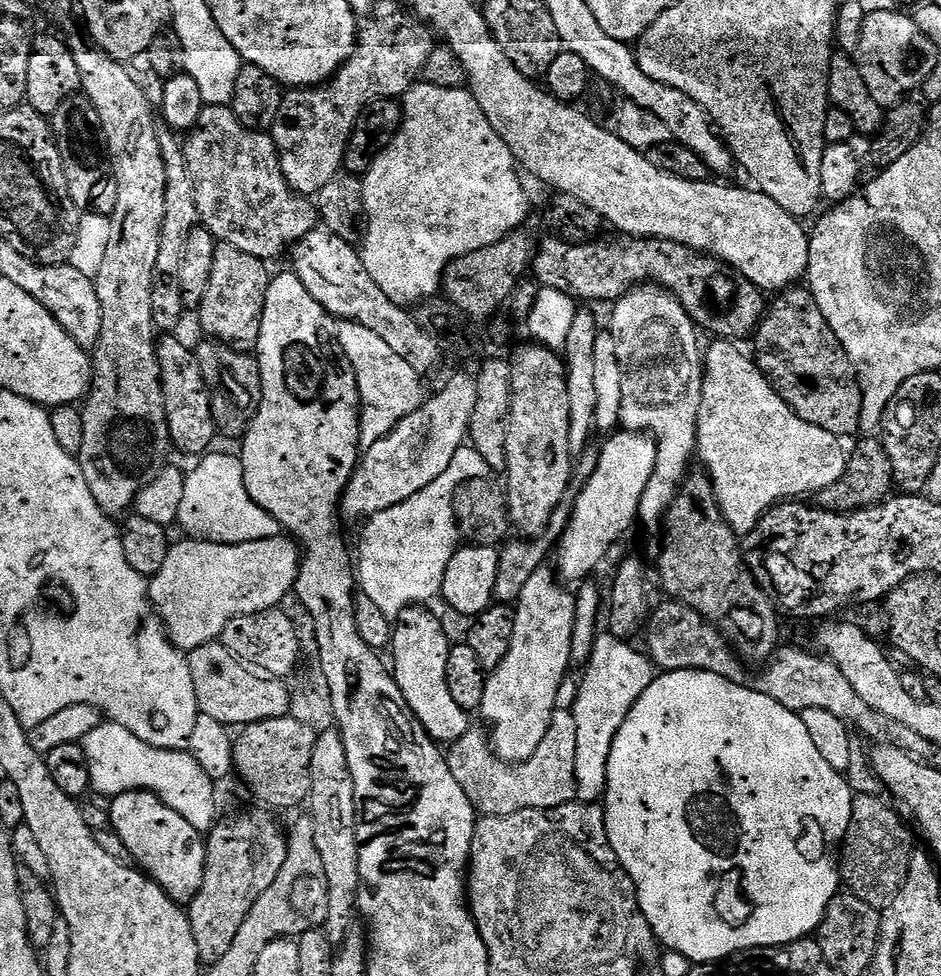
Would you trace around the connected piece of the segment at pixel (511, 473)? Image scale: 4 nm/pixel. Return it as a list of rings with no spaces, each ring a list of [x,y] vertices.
[[[527,342],[510,356],[512,366],[512,405],[508,411],[506,434],[506,495],[508,518],[521,537],[540,538],[548,532],[552,513],[561,507],[564,495],[569,495],[574,471],[574,453],[570,450],[570,394],[568,369],[561,353],[551,352],[541,344]]]

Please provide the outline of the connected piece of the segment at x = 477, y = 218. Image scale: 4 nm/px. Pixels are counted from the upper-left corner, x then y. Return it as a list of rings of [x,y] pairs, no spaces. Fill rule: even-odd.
[[[417,82],[404,93],[402,107],[404,120],[400,124],[398,134],[378,153],[375,162],[362,176],[366,231],[363,233],[358,251],[366,270],[370,270],[370,278],[374,278],[374,282],[378,282],[378,286],[382,286],[382,294],[386,294],[398,305],[416,306],[421,300],[435,297],[441,291],[444,271],[448,269],[450,262],[454,262],[474,250],[482,250],[482,246],[490,246],[503,236],[517,231],[523,225],[520,223],[528,216],[528,196],[524,193],[524,184],[520,181],[521,173],[518,171],[518,165],[512,156],[510,146],[506,146],[506,142],[502,142],[502,138],[496,133],[494,126],[490,126],[486,114],[482,114],[482,106],[478,106],[478,102],[472,97],[471,91],[467,87],[443,88]]]

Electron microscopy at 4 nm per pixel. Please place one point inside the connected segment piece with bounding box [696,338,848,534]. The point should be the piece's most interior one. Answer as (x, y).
(758, 453)

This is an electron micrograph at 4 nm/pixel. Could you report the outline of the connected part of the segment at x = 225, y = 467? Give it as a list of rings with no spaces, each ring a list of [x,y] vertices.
[[[215,452],[205,455],[197,463],[201,464],[184,477],[179,527],[184,527],[189,537],[213,540],[215,544],[241,544],[274,538],[281,531],[280,524],[250,498],[239,455]]]

